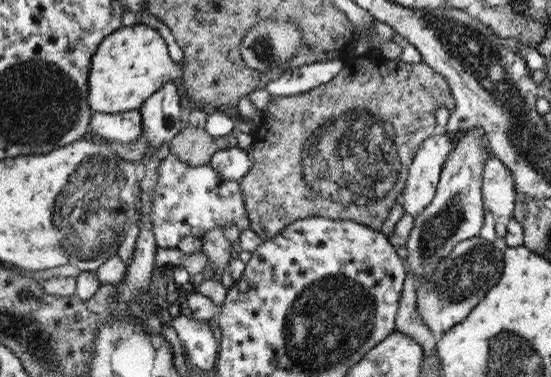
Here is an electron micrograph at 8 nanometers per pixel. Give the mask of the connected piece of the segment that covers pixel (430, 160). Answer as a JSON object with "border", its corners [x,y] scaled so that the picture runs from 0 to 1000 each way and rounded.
{"border":[[[793,347],[768,377],[757,411],[751,416],[748,440],[742,443],[740,483],[735,485],[735,504],[724,528],[733,562],[737,562],[735,570],[755,578],[784,536],[793,509],[795,488],[799,488],[806,435],[817,419],[822,393],[829,390],[829,377],[837,369],[840,353],[840,347],[820,353]]]}

